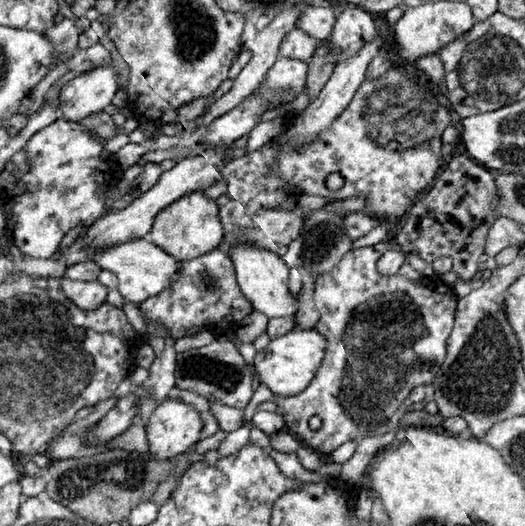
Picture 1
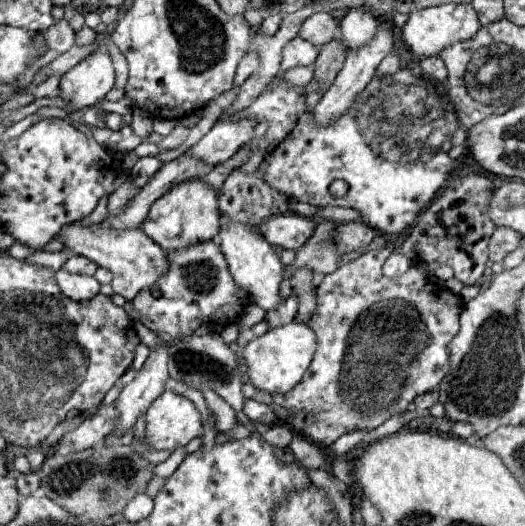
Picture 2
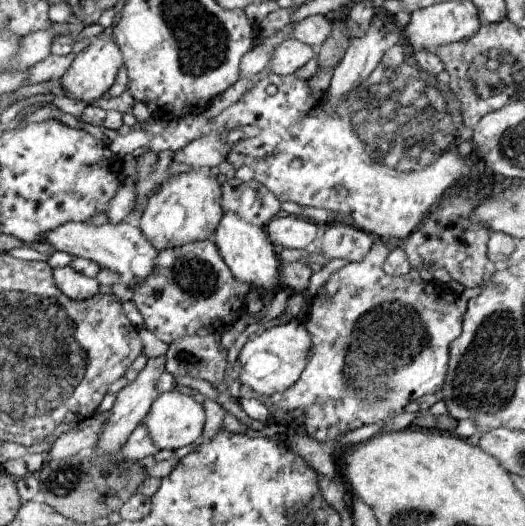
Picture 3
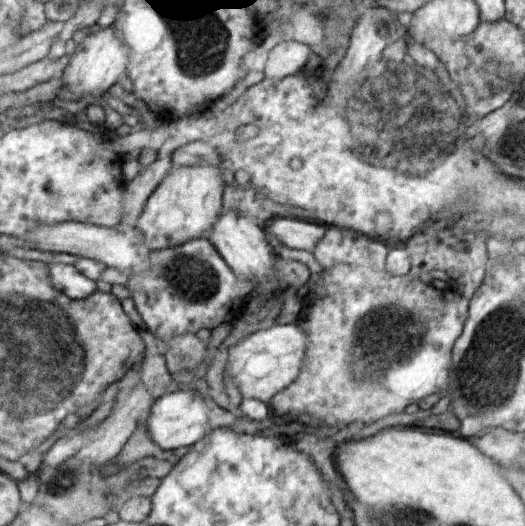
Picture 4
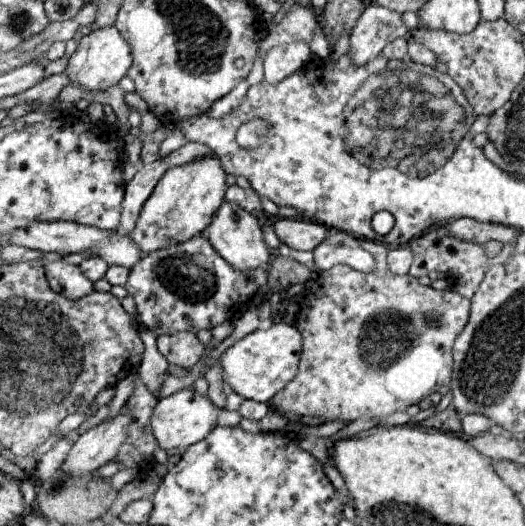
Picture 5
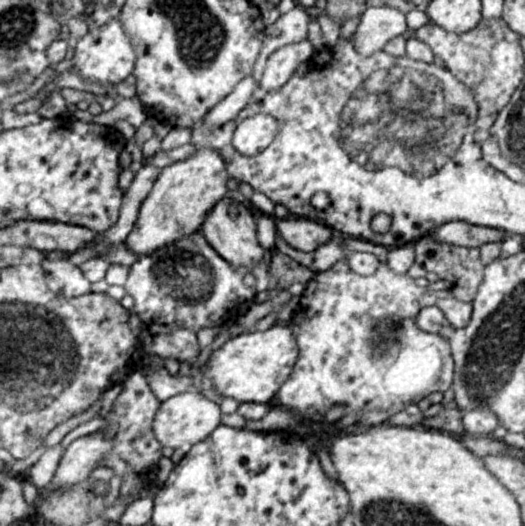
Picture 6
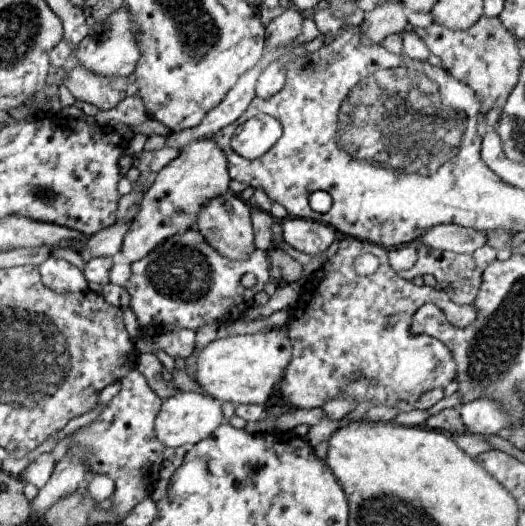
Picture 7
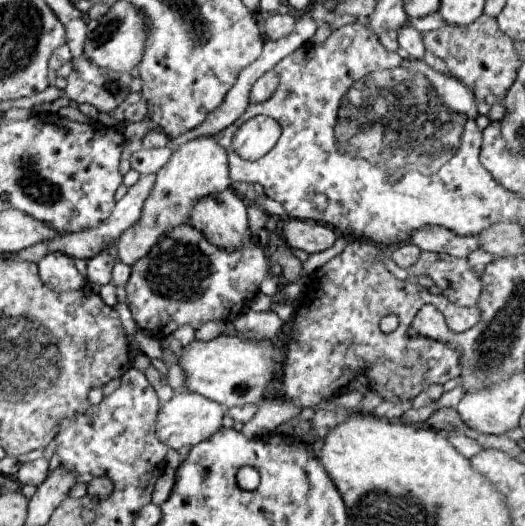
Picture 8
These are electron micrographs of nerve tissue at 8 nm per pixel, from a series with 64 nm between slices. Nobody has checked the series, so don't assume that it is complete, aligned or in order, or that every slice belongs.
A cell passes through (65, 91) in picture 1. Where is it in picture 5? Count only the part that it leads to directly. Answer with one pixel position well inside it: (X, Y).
(102, 60)

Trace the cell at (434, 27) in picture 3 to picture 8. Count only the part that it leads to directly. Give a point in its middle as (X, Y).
(463, 2)

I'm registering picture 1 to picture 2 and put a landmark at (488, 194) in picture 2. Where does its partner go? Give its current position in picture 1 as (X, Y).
(483, 188)

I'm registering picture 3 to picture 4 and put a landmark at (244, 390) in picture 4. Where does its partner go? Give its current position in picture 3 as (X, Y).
(244, 390)

